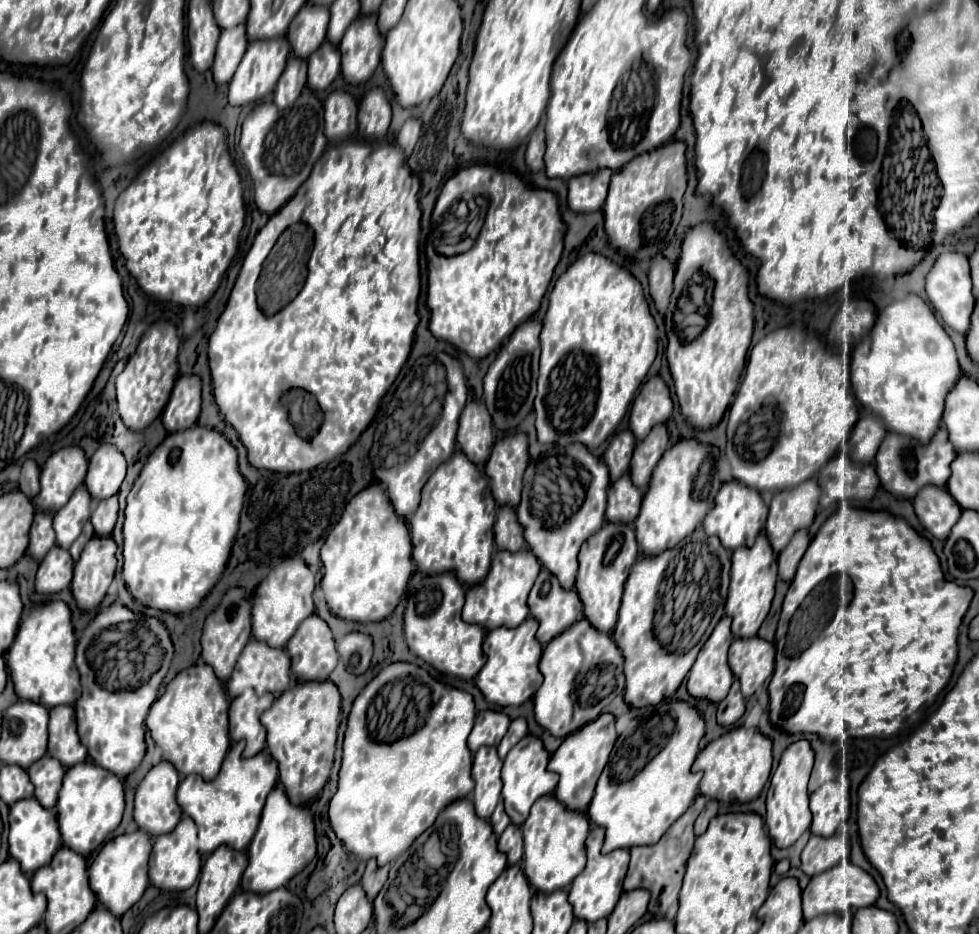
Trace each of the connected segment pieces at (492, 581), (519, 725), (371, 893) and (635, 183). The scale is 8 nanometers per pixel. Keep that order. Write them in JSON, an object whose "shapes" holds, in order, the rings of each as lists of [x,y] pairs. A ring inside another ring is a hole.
{"shapes":[[[[523,547],[517,553],[509,553],[505,549],[497,549],[493,553],[491,569],[481,581],[481,585],[471,585],[465,595],[465,607],[463,607],[463,619],[467,623],[479,623],[483,629],[495,629],[495,627],[517,627],[523,623],[529,615],[527,607],[527,595],[531,591],[531,585],[539,573],[541,565],[533,553]]],[[[523,717],[513,719],[511,725],[509,725],[509,733],[505,733],[505,737],[501,739],[501,745],[497,747],[497,749],[499,749],[499,757],[503,759],[503,757],[507,755],[507,751],[509,751],[525,733],[527,733],[527,723],[525,723],[525,719],[523,719]]],[[[373,859],[367,861],[361,883],[363,883],[363,889],[365,889],[369,901],[373,901],[377,897],[377,893],[381,891],[381,887],[385,885],[387,873],[389,873],[389,865],[377,865],[377,861],[373,861]]],[[[671,141],[669,145],[661,145],[661,149],[653,149],[653,153],[641,153],[637,161],[629,161],[625,169],[613,173],[603,205],[605,231],[611,243],[633,259],[649,259],[651,255],[659,253],[673,215],[683,207],[681,199],[685,187],[687,171],[683,141]]]]}

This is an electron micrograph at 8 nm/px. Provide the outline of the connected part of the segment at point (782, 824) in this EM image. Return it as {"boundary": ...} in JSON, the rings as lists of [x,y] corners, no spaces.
{"boundary":[[[799,739],[783,751],[775,773],[771,775],[771,785],[769,785],[767,801],[765,801],[765,807],[767,807],[765,825],[769,829],[769,837],[775,841],[777,847],[793,845],[797,837],[811,825],[809,791],[807,791],[811,767],[813,767],[813,749],[807,739]]]}

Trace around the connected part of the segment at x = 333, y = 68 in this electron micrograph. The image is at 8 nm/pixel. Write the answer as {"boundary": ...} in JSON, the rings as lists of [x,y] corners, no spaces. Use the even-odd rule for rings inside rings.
{"boundary":[[[325,41],[325,45],[321,45],[321,49],[317,49],[317,53],[313,53],[313,57],[309,57],[309,73],[307,73],[307,85],[315,91],[325,89],[335,75],[339,73],[339,49]]]}

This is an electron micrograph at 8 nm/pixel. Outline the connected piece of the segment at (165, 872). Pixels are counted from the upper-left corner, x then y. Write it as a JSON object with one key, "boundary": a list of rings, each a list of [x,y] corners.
{"boundary":[[[181,817],[181,825],[173,833],[163,833],[155,837],[153,857],[149,857],[149,881],[151,885],[165,891],[183,891],[189,889],[201,871],[201,857],[197,851],[197,825],[191,817]]]}

